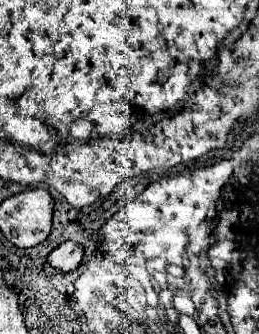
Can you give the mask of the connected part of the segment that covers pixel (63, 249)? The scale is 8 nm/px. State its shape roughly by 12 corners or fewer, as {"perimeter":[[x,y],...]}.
{"perimeter":[[61,243],[47,257],[59,271],[73,271],[83,261],[83,247]]}

